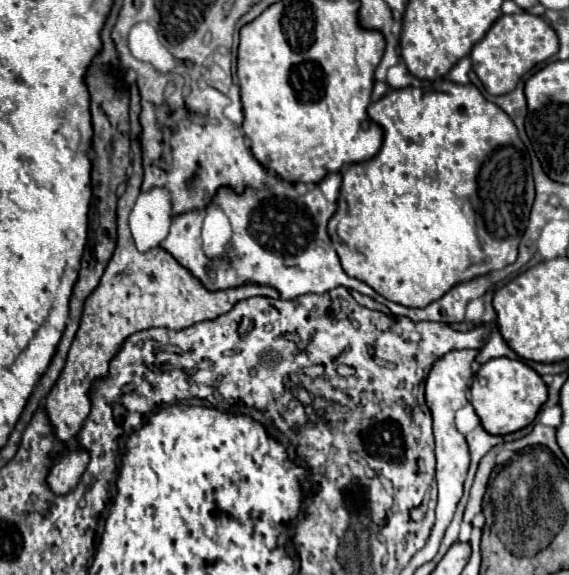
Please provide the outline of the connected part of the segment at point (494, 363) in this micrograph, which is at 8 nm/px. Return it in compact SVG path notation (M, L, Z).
M497 357L489 359L473 377L471 405L481 419L481 425L491 435L507 435L527 427L541 405L547 401L547 385L543 379L519 359Z

